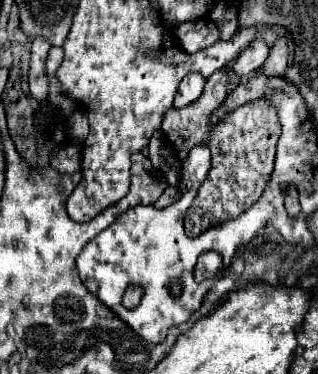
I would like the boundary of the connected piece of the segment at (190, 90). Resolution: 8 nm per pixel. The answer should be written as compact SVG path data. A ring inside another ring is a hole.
M190 72L188 76L184 76L184 80L178 86L174 108L182 108L182 106L194 102L200 96L200 92L202 92L204 82L206 80L204 80L204 76L200 76L200 72Z

